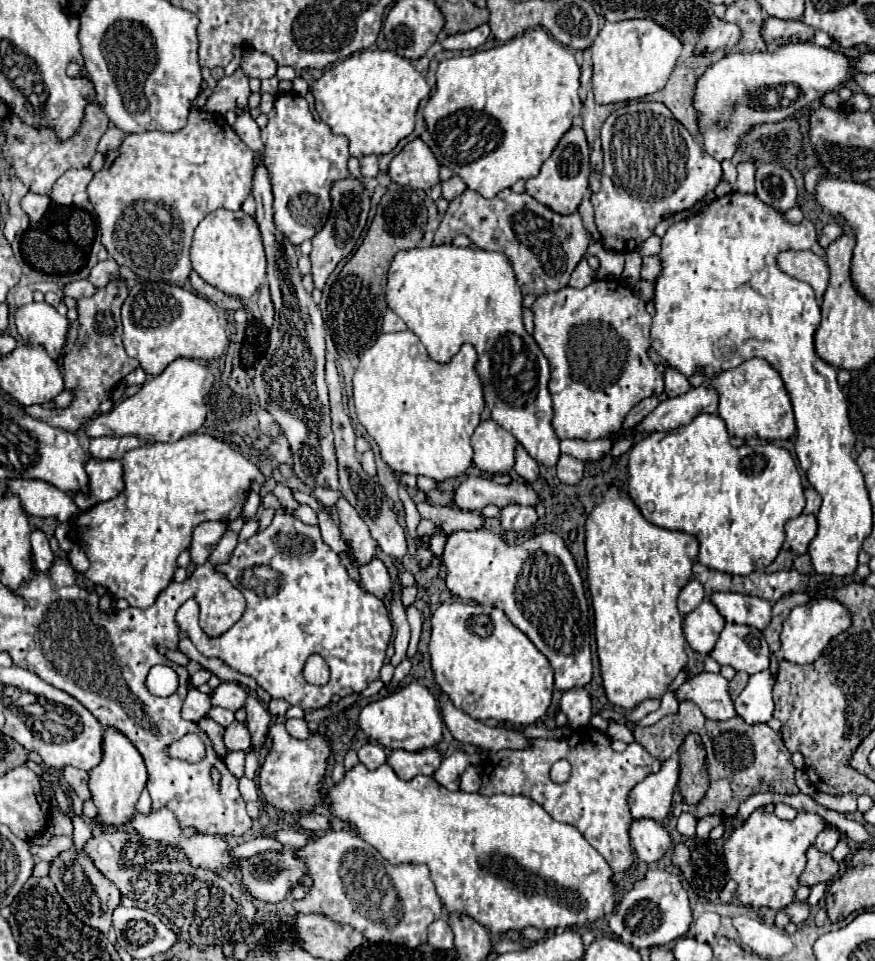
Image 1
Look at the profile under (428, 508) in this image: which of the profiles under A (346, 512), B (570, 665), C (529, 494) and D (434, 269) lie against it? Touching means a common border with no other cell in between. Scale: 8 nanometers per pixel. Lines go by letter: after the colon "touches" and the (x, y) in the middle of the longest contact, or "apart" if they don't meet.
A: apart
B: touches (464, 530)
C: touches (466, 510)
D: apart

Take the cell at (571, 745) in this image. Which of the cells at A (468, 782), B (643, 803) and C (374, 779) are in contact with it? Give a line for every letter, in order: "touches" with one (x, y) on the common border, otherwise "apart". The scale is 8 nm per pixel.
A: touches (480, 781)
B: touches (635, 785)
C: touches (559, 821)

